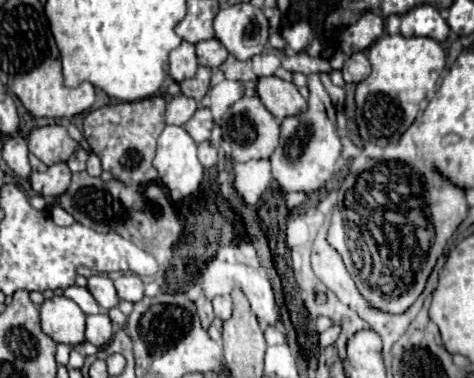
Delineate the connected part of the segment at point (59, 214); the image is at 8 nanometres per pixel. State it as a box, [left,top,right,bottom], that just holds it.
[50,205,74,227]

